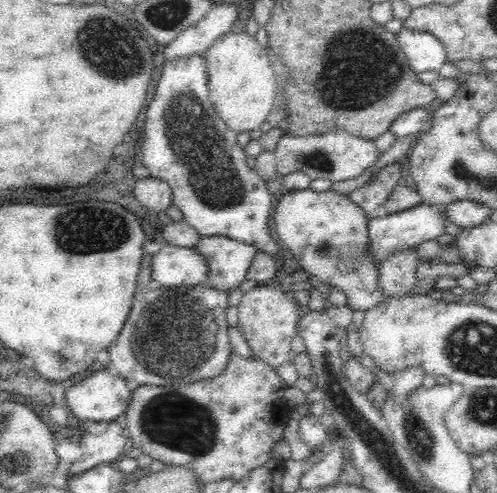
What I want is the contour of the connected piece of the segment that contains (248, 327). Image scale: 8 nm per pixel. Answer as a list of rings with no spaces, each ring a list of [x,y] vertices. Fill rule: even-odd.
[[[257,284],[243,294],[238,306],[238,329],[256,358],[269,364],[273,369],[280,368],[290,358],[292,340],[297,336],[299,323],[298,306],[286,298],[285,292],[266,284]]]

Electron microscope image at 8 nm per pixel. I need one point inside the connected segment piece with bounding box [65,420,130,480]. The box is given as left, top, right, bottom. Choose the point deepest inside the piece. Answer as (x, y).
(107, 445)

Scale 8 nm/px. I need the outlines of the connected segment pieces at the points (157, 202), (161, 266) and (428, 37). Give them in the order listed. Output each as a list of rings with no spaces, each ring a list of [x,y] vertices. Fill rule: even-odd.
[[[142,178],[134,184],[133,194],[150,214],[166,211],[172,206],[172,187],[158,178]]]
[[[163,244],[153,255],[152,277],[164,286],[202,285],[208,281],[208,259],[190,247]]]
[[[404,26],[397,33],[397,37],[416,74],[427,70],[438,71],[447,61],[446,47],[431,32]]]

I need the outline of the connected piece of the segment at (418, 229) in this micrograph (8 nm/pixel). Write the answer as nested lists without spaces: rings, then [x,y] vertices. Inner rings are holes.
[[[418,203],[414,208],[406,208],[400,212],[394,212],[385,218],[374,218],[369,223],[370,235],[372,241],[372,253],[376,256],[376,261],[382,262],[383,258],[391,255],[393,252],[407,249],[442,236],[446,232],[446,224],[449,217],[447,208],[441,208],[441,205]]]

